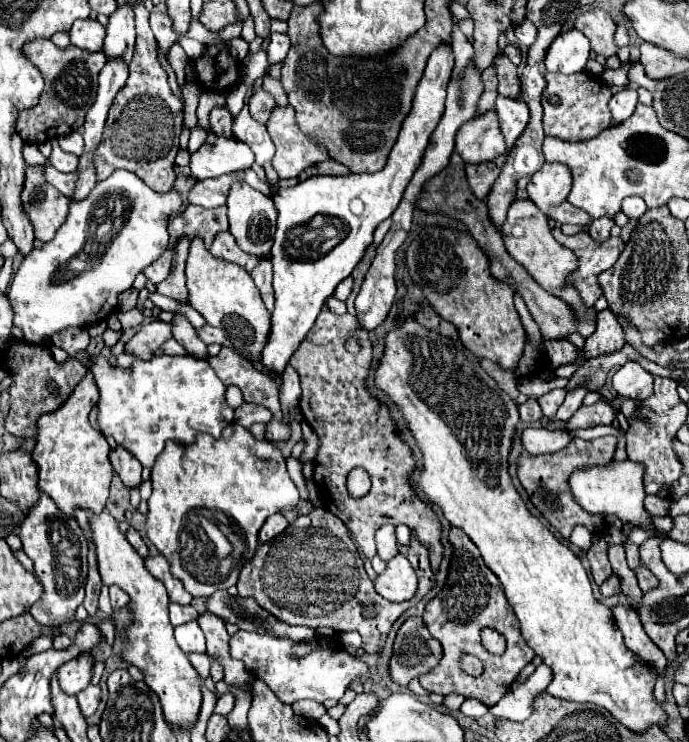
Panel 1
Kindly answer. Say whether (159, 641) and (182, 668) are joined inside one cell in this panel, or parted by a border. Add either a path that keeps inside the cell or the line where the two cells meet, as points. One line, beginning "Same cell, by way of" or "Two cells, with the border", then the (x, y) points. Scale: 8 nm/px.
Same cell, by way of (182, 667)

